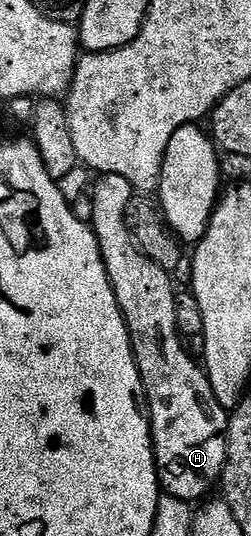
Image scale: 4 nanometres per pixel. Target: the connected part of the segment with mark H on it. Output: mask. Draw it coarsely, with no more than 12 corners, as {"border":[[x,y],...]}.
{"border":[[134,186],[90,216],[140,369],[161,490],[202,501],[228,411],[186,352],[171,272],[135,243]]}

